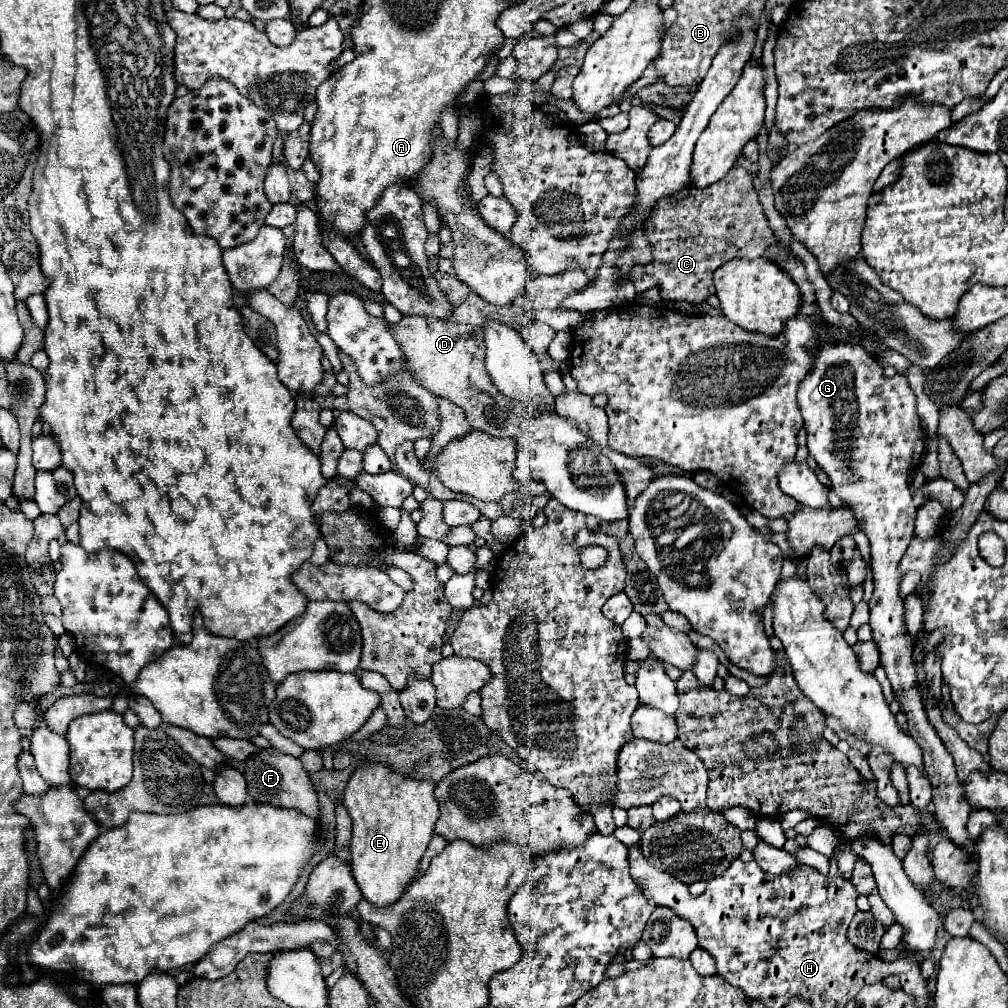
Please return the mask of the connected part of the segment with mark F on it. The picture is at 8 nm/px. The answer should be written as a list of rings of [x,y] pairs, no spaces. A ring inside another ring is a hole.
[[[268,747],[268,749],[260,751],[256,757],[250,757],[246,761],[244,777],[246,777],[250,799],[254,803],[266,803],[266,805],[280,807],[280,809],[296,809],[308,817],[320,817],[318,795],[314,791],[314,785],[312,785],[308,773],[302,767],[300,759],[290,757],[290,755],[282,755],[274,747]],[[288,799],[290,799],[290,805],[278,803],[278,801],[288,801]]]

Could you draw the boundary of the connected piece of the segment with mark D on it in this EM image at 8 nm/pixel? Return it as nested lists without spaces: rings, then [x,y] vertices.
[[[404,315],[400,323],[390,323],[388,331],[398,341],[408,373],[420,387],[462,407],[472,429],[492,437],[504,437],[504,429],[510,427],[510,411],[514,405],[492,385],[492,379],[488,377],[484,367],[486,349],[482,327],[458,325],[450,319]]]

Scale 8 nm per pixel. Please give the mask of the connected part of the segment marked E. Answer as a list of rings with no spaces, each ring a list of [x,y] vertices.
[[[362,763],[352,779],[348,781],[348,789],[344,791],[344,807],[352,817],[352,873],[364,895],[364,899],[376,907],[394,905],[408,889],[408,885],[416,877],[416,869],[420,859],[434,835],[434,823],[438,821],[438,801],[434,799],[432,781],[410,781],[384,769],[380,763]]]

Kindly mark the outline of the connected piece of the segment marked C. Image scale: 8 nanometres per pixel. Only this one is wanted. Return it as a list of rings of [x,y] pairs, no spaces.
[[[738,165],[708,189],[686,185],[680,193],[661,199],[650,213],[644,233],[654,253],[648,265],[632,269],[636,289],[646,291],[656,287],[662,299],[688,303],[704,303],[714,293],[712,275],[720,265],[742,257],[764,257],[768,245],[776,241],[762,213],[752,177]]]

